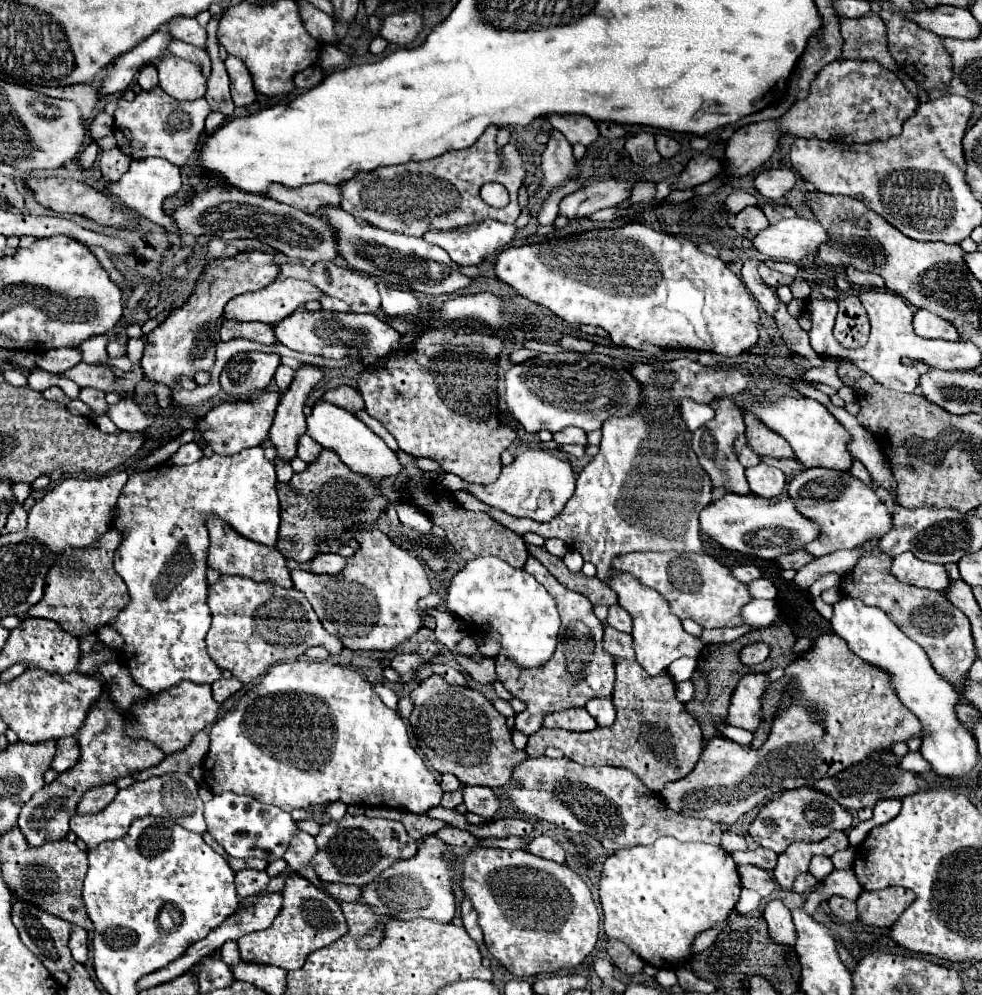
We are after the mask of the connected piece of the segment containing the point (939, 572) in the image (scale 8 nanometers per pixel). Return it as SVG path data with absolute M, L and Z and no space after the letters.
M903 553L893 557L891 573L903 583L935 589L939 593L945 593L951 583L951 577L943 565L921 561L913 553Z

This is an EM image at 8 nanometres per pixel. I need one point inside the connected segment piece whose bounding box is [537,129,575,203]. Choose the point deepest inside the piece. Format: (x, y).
(558, 163)

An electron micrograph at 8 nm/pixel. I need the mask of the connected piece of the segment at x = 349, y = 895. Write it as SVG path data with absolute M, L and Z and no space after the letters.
M327 883L323 885L323 891L329 893L329 897L333 897L335 901L357 901L361 897L361 887L355 887L355 885Z

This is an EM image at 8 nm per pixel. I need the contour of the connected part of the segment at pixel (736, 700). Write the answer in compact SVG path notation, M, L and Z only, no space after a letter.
M749 673L735 687L725 723L755 733L761 723L761 703L767 687L767 673Z

